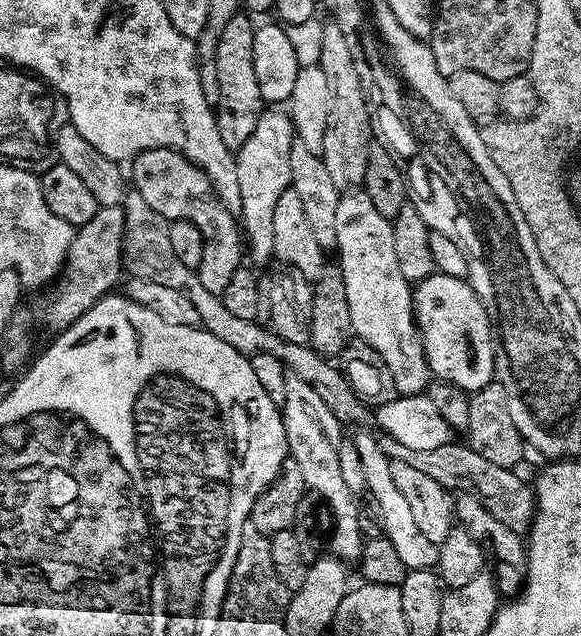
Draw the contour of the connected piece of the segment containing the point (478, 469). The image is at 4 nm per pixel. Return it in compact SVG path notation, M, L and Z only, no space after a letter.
M387 437L381 438L379 442L389 459L406 461L406 465L414 465L414 469L438 481L438 485L442 485L450 493L472 495L482 505L486 505L486 509L494 513L494 517L498 517L502 525L510 525L510 529L521 533L531 528L532 521L536 518L536 497L533 488L529 484L527 487L516 476L517 472L513 468L494 465L491 461L486 461L482 453L474 453L474 449L464 441L460 443L453 441L446 445L438 445L438 449L422 449L421 451L406 449L406 445Z

